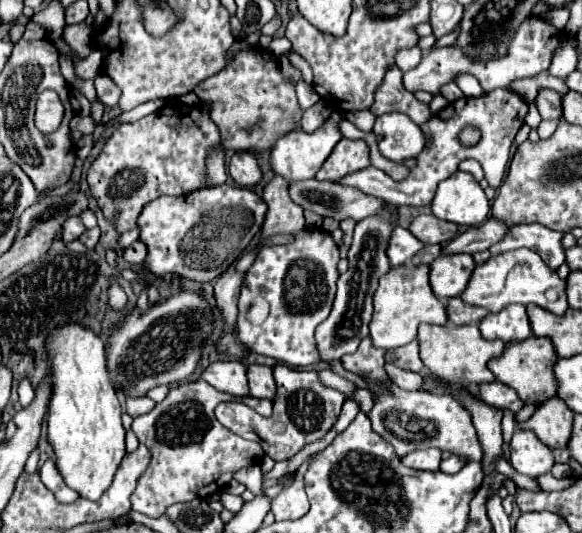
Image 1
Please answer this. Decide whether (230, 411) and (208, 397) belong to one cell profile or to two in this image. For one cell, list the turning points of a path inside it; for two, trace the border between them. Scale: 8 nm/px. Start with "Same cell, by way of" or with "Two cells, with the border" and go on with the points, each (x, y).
Two cells, with the border (222, 425), (216, 419), (215, 416), (215, 408), (221, 402), (237, 401), (241, 404), (246, 404), (248, 405), (248, 407), (254, 409)

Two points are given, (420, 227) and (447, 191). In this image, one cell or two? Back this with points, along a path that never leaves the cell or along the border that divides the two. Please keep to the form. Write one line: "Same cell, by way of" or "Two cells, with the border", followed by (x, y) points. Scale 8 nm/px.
Two cells, with the border (429, 212), (438, 219), (449, 221), (450, 223), (455, 223), (459, 226)

